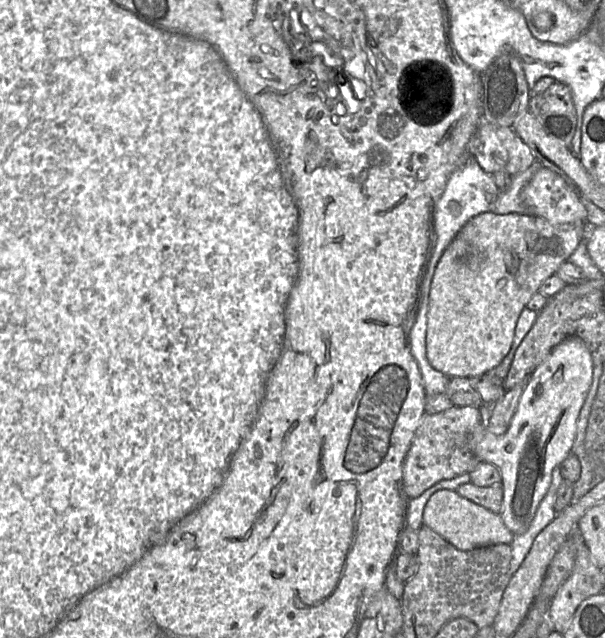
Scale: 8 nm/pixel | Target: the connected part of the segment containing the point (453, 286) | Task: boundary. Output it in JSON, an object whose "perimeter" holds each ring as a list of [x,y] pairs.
{"perimeter":[[[485,212],[471,218],[445,249],[428,295],[426,357],[449,378],[474,377],[498,366],[511,349],[517,320],[541,284],[555,275],[585,238],[588,224],[553,225],[531,214]]]}

